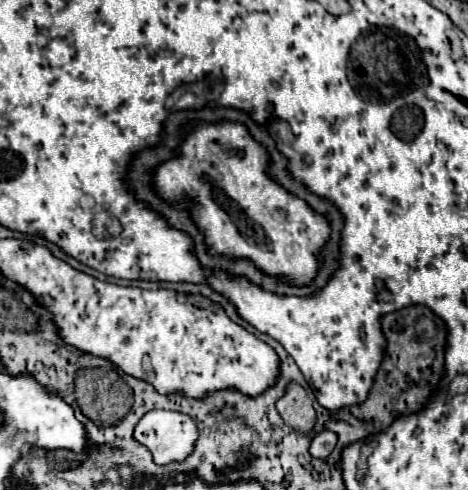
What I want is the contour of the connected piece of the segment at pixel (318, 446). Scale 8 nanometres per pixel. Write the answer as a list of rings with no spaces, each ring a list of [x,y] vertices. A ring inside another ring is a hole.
[[[323,431],[319,435],[313,437],[313,455],[319,455],[321,459],[329,457],[329,453],[335,449],[337,445],[337,435],[333,431]]]

